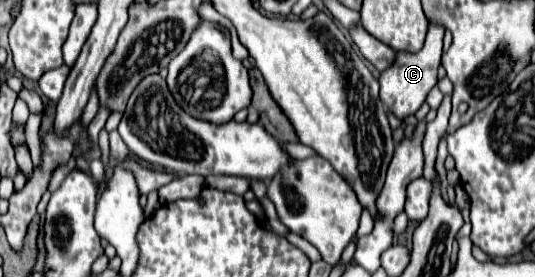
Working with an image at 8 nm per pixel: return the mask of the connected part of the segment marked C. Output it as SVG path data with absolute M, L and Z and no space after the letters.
M430 24L424 48L416 54L408 54L408 52L398 54L396 62L380 74L380 100L384 102L388 112L392 112L398 120L412 116L424 104L428 92L436 86L438 66L442 56L442 36L444 36L444 28Z

